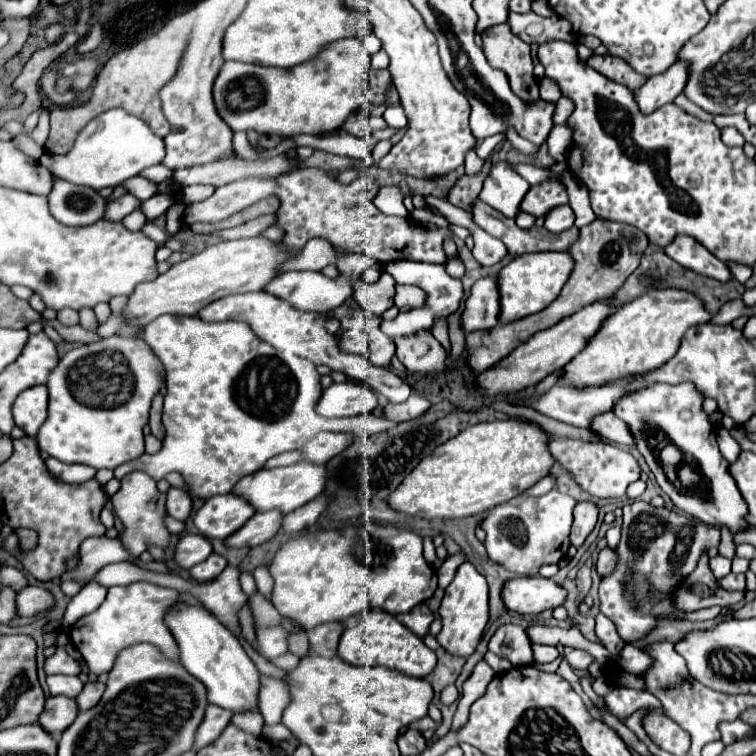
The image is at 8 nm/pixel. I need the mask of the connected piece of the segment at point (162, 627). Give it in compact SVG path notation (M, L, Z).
M130 583L110 587L106 601L98 607L98 611L76 621L76 625L70 629L70 639L86 659L90 673L96 677L112 669L118 651L136 643L150 643L158 647L166 659L180 663L180 647L164 623L168 611L176 607L176 603L180 603L180 595L170 587L160 587L152 583Z

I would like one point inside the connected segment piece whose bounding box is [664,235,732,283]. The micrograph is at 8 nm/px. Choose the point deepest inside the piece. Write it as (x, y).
(690, 253)

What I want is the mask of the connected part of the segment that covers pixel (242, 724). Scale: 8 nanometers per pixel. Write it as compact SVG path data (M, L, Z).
M250 711L248 715L234 715L232 717L232 725L236 725L238 729L242 729L244 733L250 733L254 737L262 737L262 727L264 727L264 721L262 721L262 715L260 711Z

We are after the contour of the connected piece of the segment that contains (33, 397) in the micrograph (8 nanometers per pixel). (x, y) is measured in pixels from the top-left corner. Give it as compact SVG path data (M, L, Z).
M36 385L18 395L12 405L12 415L16 425L30 437L36 437L40 425L46 421L48 409L48 389L46 385Z

